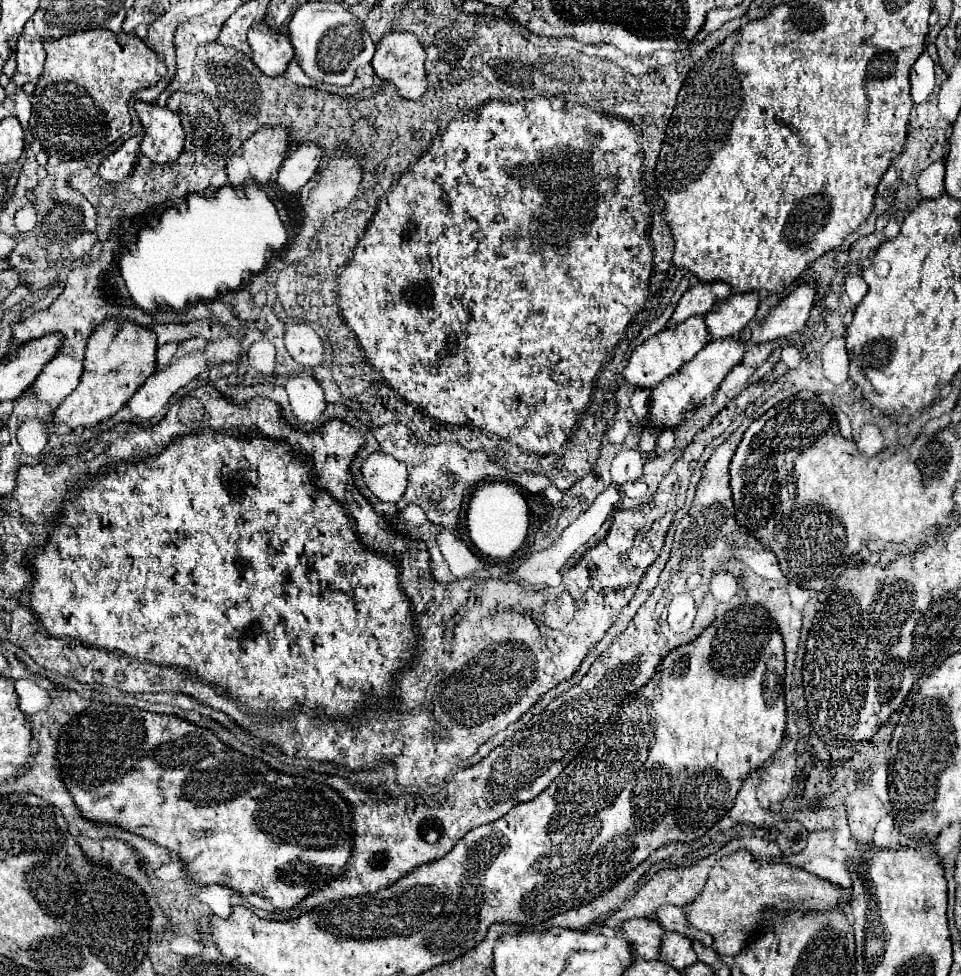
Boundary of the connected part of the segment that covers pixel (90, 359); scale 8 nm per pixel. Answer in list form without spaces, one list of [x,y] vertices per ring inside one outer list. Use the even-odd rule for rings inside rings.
[[[110,318],[98,324],[86,346],[84,374],[78,388],[56,408],[54,422],[68,424],[68,428],[88,428],[96,426],[104,418],[110,418],[126,406],[134,392],[146,382],[156,370],[156,350],[158,338],[152,328],[140,326],[122,318]]]

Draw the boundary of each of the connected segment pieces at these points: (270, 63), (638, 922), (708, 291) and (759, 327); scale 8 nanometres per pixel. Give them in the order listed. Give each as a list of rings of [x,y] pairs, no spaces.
[[[258,22],[248,30],[248,42],[254,50],[252,62],[268,76],[280,76],[294,56],[290,40],[268,28],[264,22]]]
[[[634,918],[620,924],[622,936],[630,942],[636,956],[644,960],[656,960],[660,956],[660,940],[664,930],[650,918]]]
[[[700,282],[700,284],[692,286],[680,298],[680,302],[672,314],[672,322],[684,322],[696,314],[700,314],[700,316],[708,314],[712,310],[712,306],[718,300],[724,300],[730,292],[732,292],[732,288],[726,282]]]
[[[810,276],[804,284],[794,288],[786,294],[770,312],[768,316],[754,326],[752,338],[754,342],[768,342],[794,332],[794,328],[802,328],[808,320],[808,314],[814,304],[818,280]]]

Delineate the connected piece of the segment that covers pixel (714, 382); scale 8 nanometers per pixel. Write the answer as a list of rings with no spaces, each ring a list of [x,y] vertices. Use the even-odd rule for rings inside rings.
[[[728,338],[728,340],[714,340],[708,346],[704,346],[690,362],[686,362],[676,374],[668,376],[664,382],[660,382],[652,390],[650,398],[650,420],[658,422],[663,428],[677,428],[687,417],[691,418],[695,412],[695,404],[700,400],[706,400],[710,394],[714,394],[724,380],[724,376],[742,362],[746,348],[740,340]]]

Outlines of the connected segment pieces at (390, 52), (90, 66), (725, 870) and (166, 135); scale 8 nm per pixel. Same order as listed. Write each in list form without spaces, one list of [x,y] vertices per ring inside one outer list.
[[[388,32],[384,34],[384,38],[380,40],[380,44],[376,46],[376,54],[374,54],[374,60],[372,60],[372,66],[374,66],[374,72],[386,80],[386,82],[392,82],[400,96],[404,98],[410,98],[410,100],[416,100],[420,98],[426,88],[428,88],[428,82],[426,82],[426,70],[424,70],[424,60],[426,60],[426,52],[424,48],[420,46],[418,38],[412,34],[412,32]]]
[[[76,32],[60,40],[46,40],[44,50],[44,72],[30,96],[30,130],[42,144],[42,150],[60,160],[80,160],[80,156],[92,156],[124,136],[130,130],[130,96],[136,90],[154,86],[166,74],[166,68],[158,60],[156,52],[152,52],[132,32]]]
[[[738,848],[734,854],[720,858],[706,880],[700,896],[686,906],[686,922],[714,938],[712,948],[720,956],[734,958],[748,944],[748,940],[760,928],[760,912],[766,920],[766,910],[832,910],[846,908],[840,898],[840,888],[816,878],[814,874],[800,870],[798,866],[780,862],[754,862],[754,856],[746,848]]]
[[[136,102],[134,108],[144,126],[142,154],[152,162],[170,162],[170,156],[178,156],[178,146],[184,146],[180,116],[164,106],[148,102]]]

